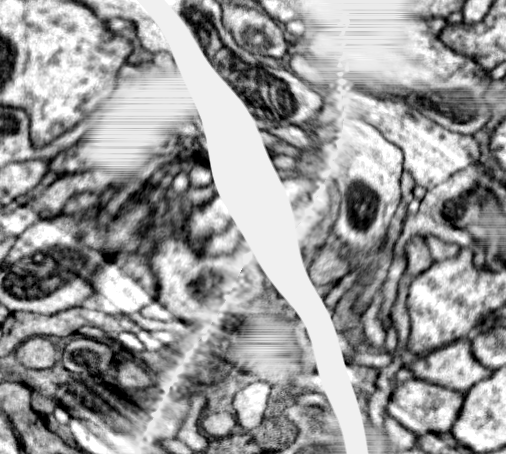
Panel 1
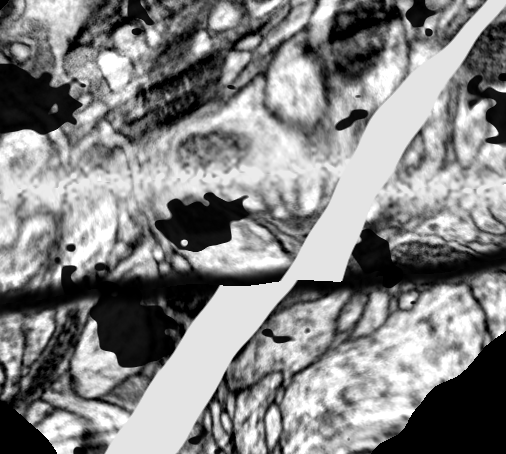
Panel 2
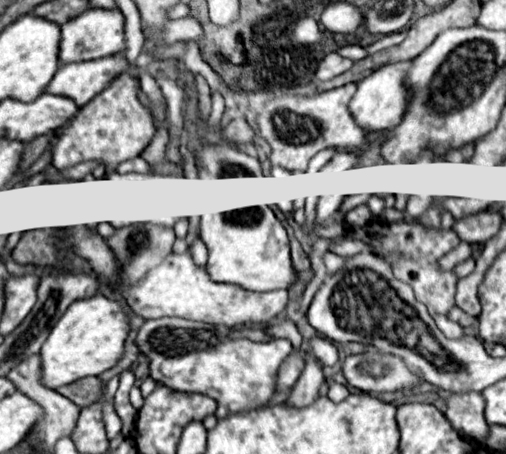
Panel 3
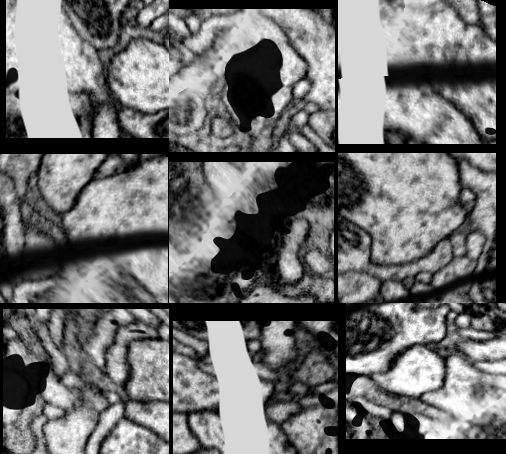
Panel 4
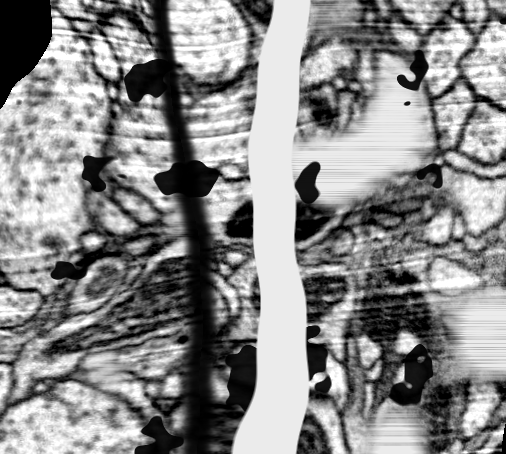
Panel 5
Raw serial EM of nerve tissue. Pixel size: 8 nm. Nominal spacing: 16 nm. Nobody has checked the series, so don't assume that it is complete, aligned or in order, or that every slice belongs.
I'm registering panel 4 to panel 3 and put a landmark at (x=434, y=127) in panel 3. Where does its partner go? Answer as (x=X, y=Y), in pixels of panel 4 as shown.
(x=397, y=319)

